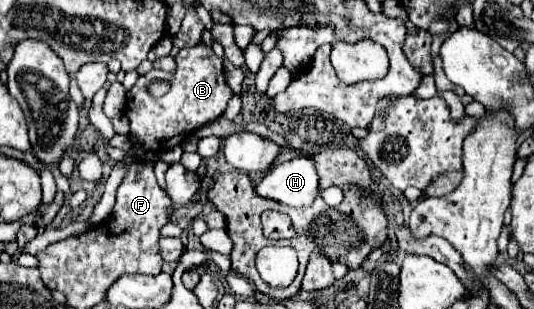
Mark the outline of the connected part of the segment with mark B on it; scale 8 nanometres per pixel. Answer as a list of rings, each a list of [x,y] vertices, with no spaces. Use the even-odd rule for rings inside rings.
[[[198,44],[192,48],[182,48],[176,56],[176,74],[166,74],[162,70],[152,70],[146,76],[140,76],[136,86],[126,92],[128,104],[136,100],[136,110],[126,110],[130,120],[130,134],[142,142],[146,150],[164,152],[178,146],[186,136],[198,130],[202,124],[208,124],[224,114],[228,100],[232,98],[232,88],[224,78],[222,58],[218,58],[210,46]],[[150,80],[168,80],[170,90],[154,98],[148,94]]]

